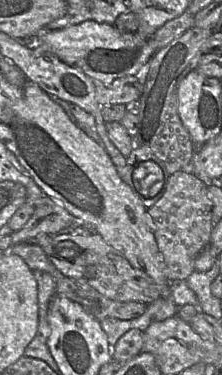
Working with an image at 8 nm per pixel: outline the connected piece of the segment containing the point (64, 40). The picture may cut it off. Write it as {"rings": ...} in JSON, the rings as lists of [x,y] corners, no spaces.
{"rings":[[[87,20],[65,29],[42,32],[22,42],[34,50],[49,51],[64,63],[80,69],[91,79],[102,82],[136,76],[143,84],[149,71],[149,61],[155,54],[151,48],[151,39],[143,38],[137,32],[122,32],[114,24],[99,23],[93,20]]]}

